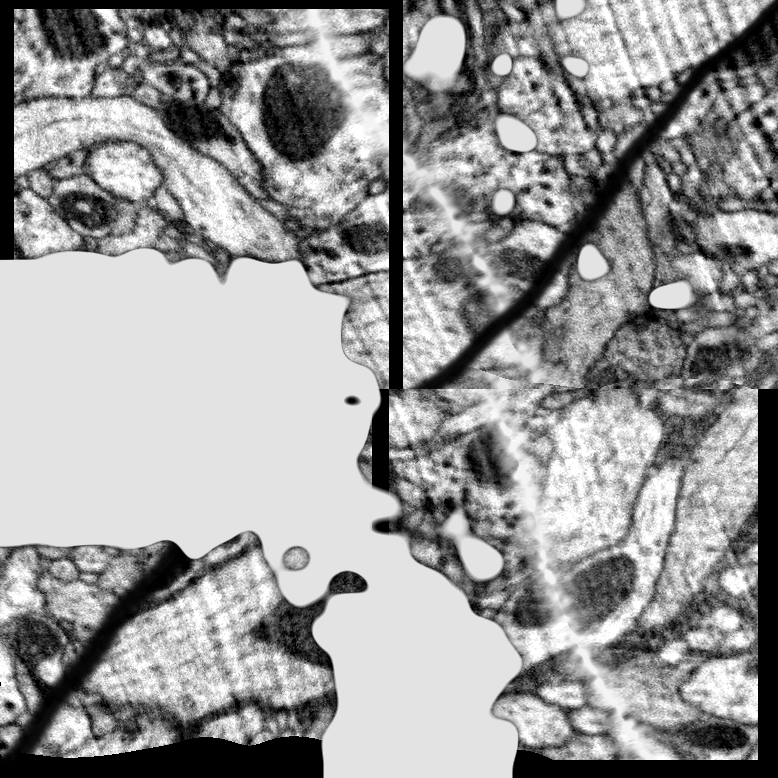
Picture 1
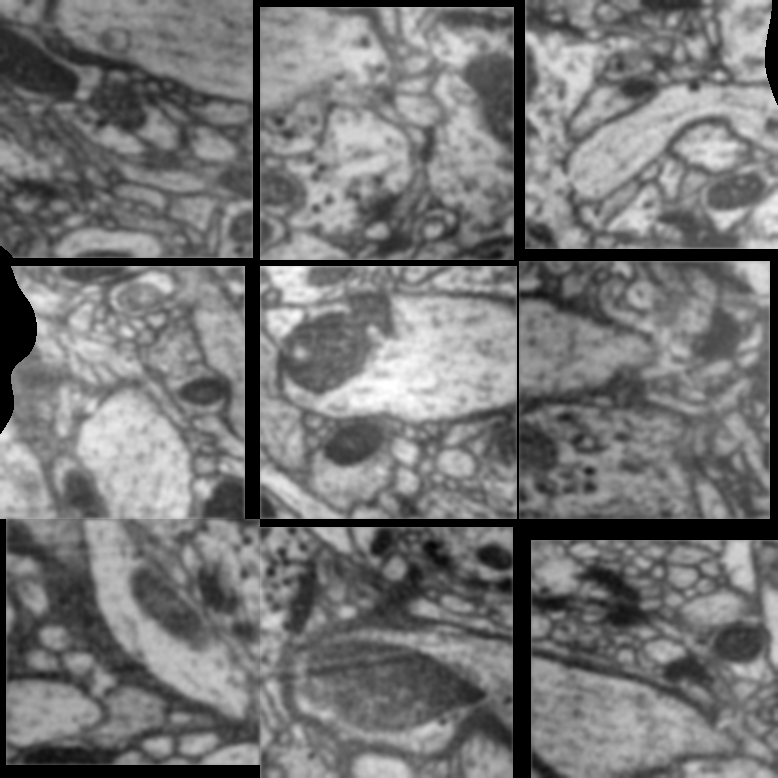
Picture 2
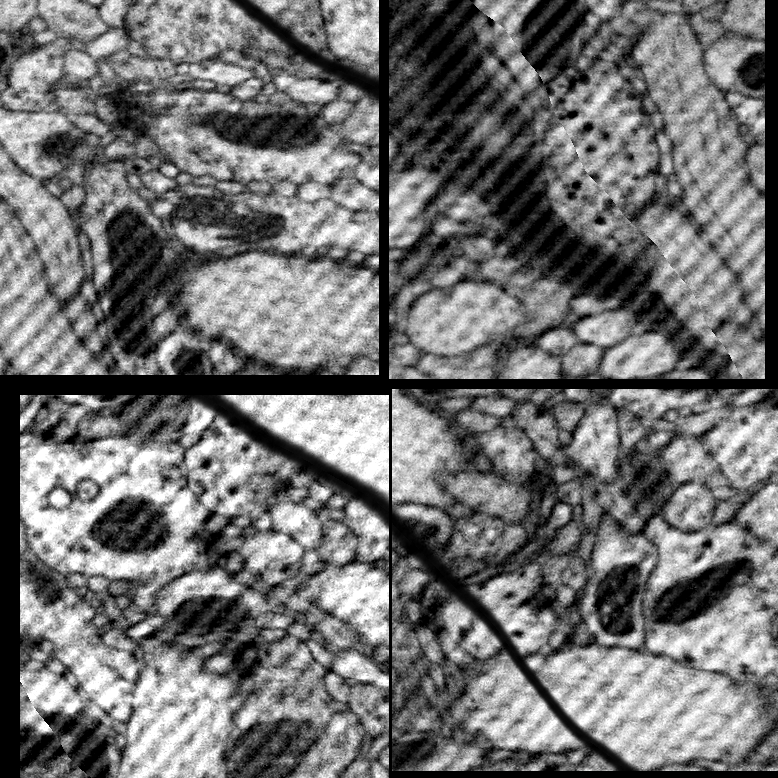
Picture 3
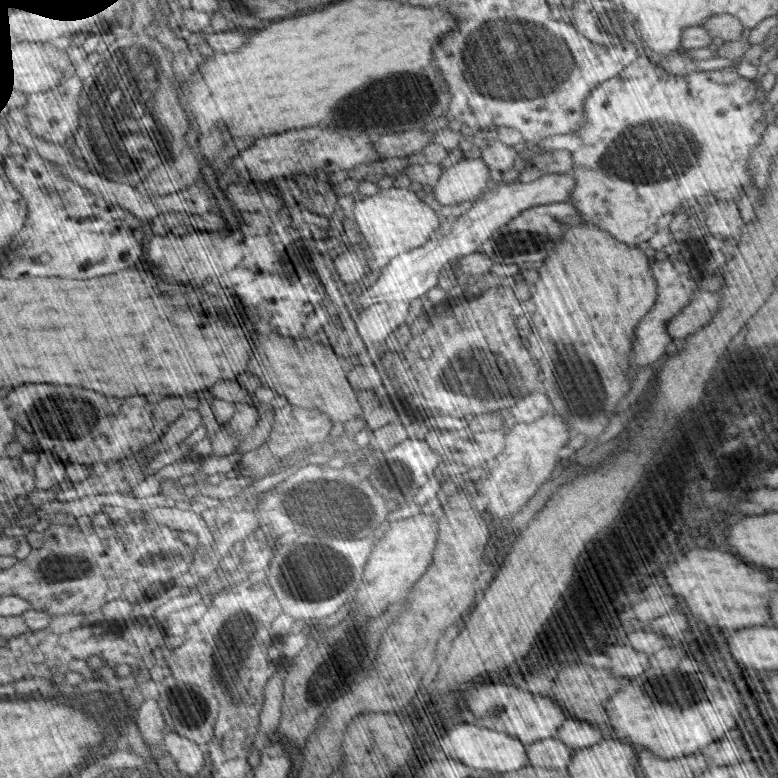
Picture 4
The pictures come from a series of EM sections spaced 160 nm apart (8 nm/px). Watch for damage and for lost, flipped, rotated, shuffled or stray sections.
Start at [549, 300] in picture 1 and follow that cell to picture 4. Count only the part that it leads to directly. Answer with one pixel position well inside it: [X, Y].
[373, 325]

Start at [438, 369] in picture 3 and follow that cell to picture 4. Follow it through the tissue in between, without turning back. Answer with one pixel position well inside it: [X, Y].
[665, 772]

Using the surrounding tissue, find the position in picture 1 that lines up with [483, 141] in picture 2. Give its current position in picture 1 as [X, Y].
[335, 138]

